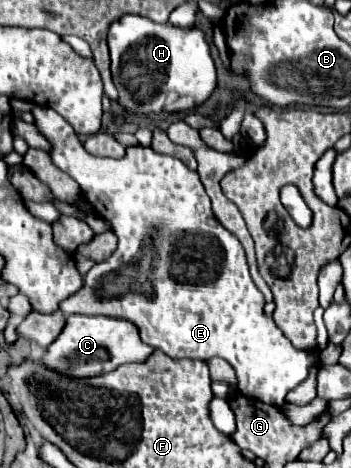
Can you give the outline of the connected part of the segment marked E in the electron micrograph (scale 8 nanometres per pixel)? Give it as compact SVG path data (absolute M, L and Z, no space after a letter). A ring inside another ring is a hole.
M36 105L36 107L32 109L32 115L34 115L34 125L36 125L36 129L38 129L38 131L46 137L46 141L52 145L52 149L48 151L52 163L54 163L60 171L68 173L68 175L80 185L80 191L82 191L84 199L88 201L88 205L92 207L92 211L94 211L98 217L102 217L104 221L108 221L110 227L112 227L112 231L118 235L118 249L112 253L112 257L106 259L106 261L102 261L102 263L98 263L98 265L94 265L94 267L88 271L88 275L84 277L84 287L82 287L80 291L76 291L72 297L68 297L66 301L62 301L62 303L60 303L60 311L62 311L64 315L82 313L82 315L110 315L110 317L130 319L130 323L134 323L134 325L138 327L142 341L144 341L146 345L154 347L154 349L164 351L170 359L184 359L184 357L190 357L190 359L208 361L208 359L212 359L212 357L222 357L222 359L226 359L226 361L234 367L236 377L238 377L237 388L242 395L250 395L252 399L258 399L258 401L262 401L262 403L270 403L270 405L274 405L274 407L282 407L286 393L288 393L290 389L294 389L298 383L302 383L302 381L308 377L310 361L312 361L312 365L316 365L316 363L320 363L320 359L318 359L316 353L312 353L312 357L310 357L310 351L298 351L298 349L294 349L292 343L290 343L290 341L282 335L282 331L276 327L276 323L274 323L270 317L264 315L264 311L262 311L262 307L264 307L264 297L262 297L262 293L256 289L256 285L254 285L254 281L252 281L252 277L250 277L250 273L248 273L244 249L242 249L240 241L238 241L230 231L226 231L226 229L218 223L218 219L214 217L214 213L212 213L212 209L210 209L210 199L208 199L208 195L206 195L206 191L204 191L204 187L202 187L202 183L200 183L198 173L196 173L196 171L190 171L178 157L160 155L160 153L156 153L156 151L152 151L152 149L148 149L148 147L128 147L124 159L92 157L92 155L88 155L88 151L84 149L84 145L80 143L80 139L78 139L76 133L72 131L72 127L70 127L58 113L54 113L50 107L40 107L40 105ZM142 251L144 251L144 279L142 279L140 265L138 265L140 253L142 253Z

